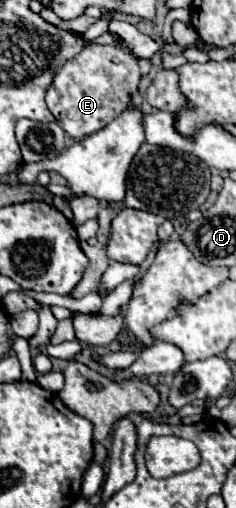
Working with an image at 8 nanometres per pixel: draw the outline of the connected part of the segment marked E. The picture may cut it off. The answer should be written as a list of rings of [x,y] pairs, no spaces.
[[[91,45],[57,71],[47,91],[47,107],[65,133],[73,139],[83,139],[85,135],[101,131],[125,111],[125,105],[137,95],[139,81],[139,65],[129,53],[111,45]]]

